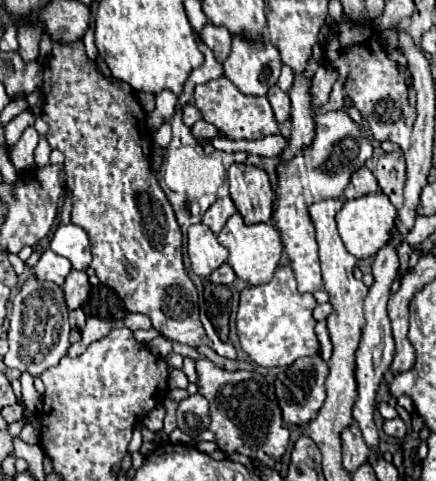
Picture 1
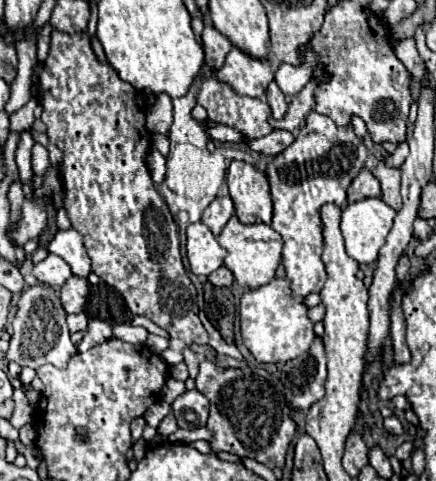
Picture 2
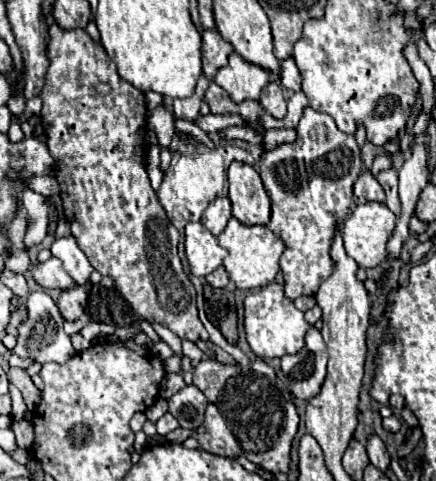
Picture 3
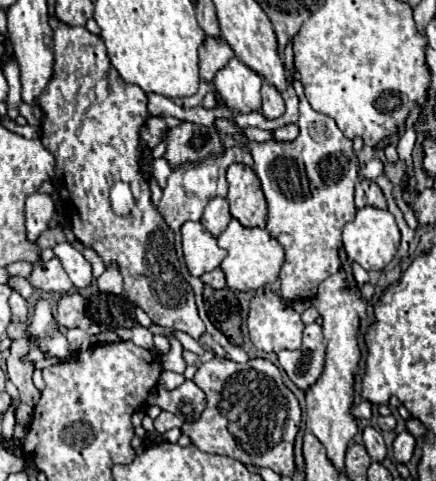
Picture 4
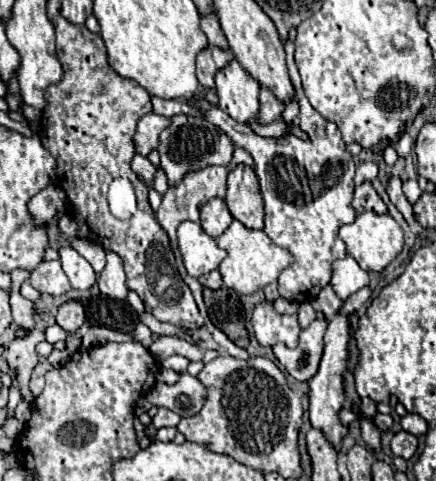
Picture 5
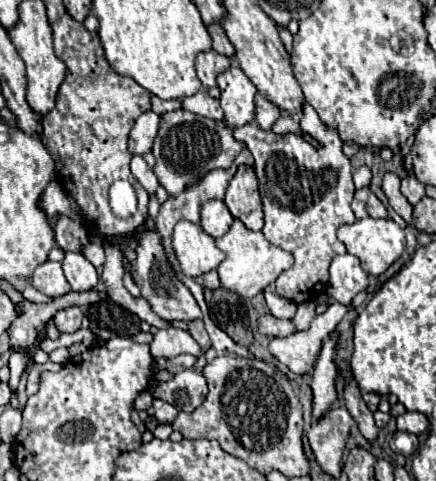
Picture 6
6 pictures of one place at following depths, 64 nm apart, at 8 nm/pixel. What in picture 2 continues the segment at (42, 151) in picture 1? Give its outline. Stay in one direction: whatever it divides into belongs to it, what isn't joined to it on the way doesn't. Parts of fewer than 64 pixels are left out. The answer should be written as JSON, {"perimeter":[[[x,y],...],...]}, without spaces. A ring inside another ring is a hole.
{"perimeter":[[[34,144],[32,146],[32,170],[34,174],[44,174],[50,168],[50,160],[48,160],[48,150],[42,144]]]}

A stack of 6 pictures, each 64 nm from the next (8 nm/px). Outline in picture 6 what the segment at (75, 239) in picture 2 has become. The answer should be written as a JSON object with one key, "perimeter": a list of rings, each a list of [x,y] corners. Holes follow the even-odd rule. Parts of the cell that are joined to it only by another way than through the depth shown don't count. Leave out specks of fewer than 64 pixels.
{"perimeter":[[[66,252],[66,258],[64,258],[62,266],[64,266],[66,280],[70,282],[74,292],[92,290],[98,284],[98,272],[96,272],[96,268],[82,254]]]}

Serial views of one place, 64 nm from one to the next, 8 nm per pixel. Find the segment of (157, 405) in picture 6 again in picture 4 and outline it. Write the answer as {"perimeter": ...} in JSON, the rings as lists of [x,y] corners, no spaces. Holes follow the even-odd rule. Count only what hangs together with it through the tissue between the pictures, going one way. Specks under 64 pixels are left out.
{"perimeter":[[[160,412],[160,416],[154,420],[154,428],[156,428],[156,432],[160,432],[160,434],[164,434],[166,430],[170,430],[170,428],[174,428],[174,426],[182,426],[182,420],[178,418],[178,416],[172,416],[172,412]]]}

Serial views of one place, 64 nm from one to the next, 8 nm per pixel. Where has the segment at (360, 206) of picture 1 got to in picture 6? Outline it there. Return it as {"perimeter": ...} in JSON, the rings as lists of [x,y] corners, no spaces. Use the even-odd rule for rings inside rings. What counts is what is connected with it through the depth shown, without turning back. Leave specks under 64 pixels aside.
{"perimeter":[[[364,218],[364,220],[356,220],[354,224],[346,224],[338,230],[340,240],[344,242],[346,250],[354,256],[360,258],[362,262],[362,270],[370,276],[380,276],[384,274],[404,252],[406,248],[406,238],[404,238],[404,230],[394,222],[394,220],[376,220],[376,218]]]}

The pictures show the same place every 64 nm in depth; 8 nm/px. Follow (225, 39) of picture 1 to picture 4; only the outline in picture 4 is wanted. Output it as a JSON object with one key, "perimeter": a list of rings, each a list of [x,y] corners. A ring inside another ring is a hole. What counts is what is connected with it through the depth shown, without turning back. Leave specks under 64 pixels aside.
{"perimeter":[[[206,38],[206,42],[198,50],[200,60],[200,80],[212,82],[214,74],[228,64],[228,60],[234,56],[232,48],[220,40],[220,38]]]}

